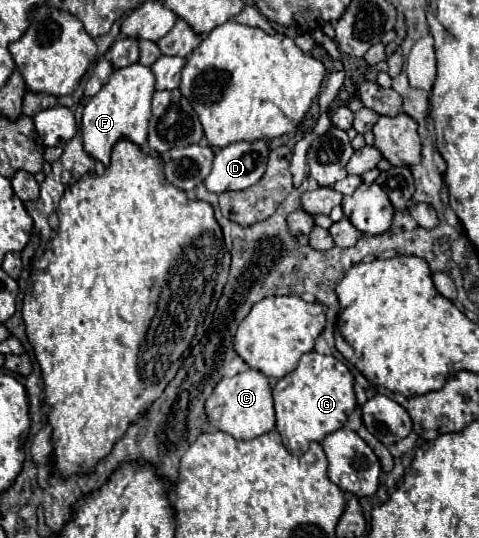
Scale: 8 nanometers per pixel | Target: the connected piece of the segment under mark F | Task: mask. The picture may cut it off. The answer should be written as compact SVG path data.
M134 63L124 69L116 69L108 83L86 103L84 115L82 115L82 141L84 151L104 163L108 167L110 163L110 151L120 139L128 139L138 147L144 147L146 143L146 131L148 131L148 119L150 119L150 99L154 93L154 75L148 67Z

